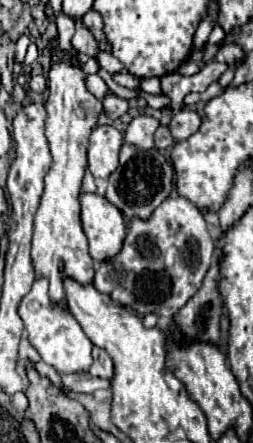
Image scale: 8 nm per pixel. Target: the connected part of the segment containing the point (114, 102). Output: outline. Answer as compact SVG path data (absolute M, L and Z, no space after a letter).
M109 93L105 99L103 99L103 111L107 113L109 119L119 119L123 113L127 113L131 107L131 101L127 99L121 99L113 93Z

